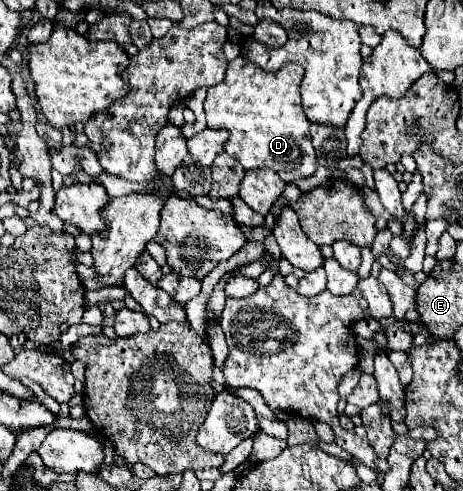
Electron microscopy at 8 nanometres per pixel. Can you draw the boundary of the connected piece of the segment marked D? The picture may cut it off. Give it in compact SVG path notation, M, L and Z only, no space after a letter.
M243 57L231 61L225 79L209 87L205 99L207 127L229 131L225 153L245 169L269 167L287 183L311 177L317 169L317 155L309 135L311 123L301 109L301 79L303 67L295 63L287 63L279 71L269 73L251 61L243 61Z

